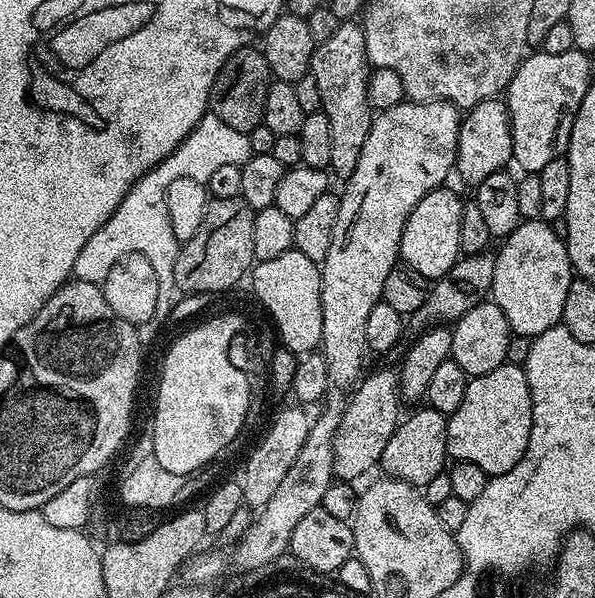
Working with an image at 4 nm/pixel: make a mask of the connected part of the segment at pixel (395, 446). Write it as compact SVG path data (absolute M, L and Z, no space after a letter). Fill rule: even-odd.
M424 408L414 414L406 413L398 421L391 440L387 440L387 448L383 448L379 466L388 477L399 482L406 482L409 486L423 488L427 480L439 476L446 469L449 449L447 448L447 428L449 423L446 415L438 410ZM406 417L406 418L405 418Z

